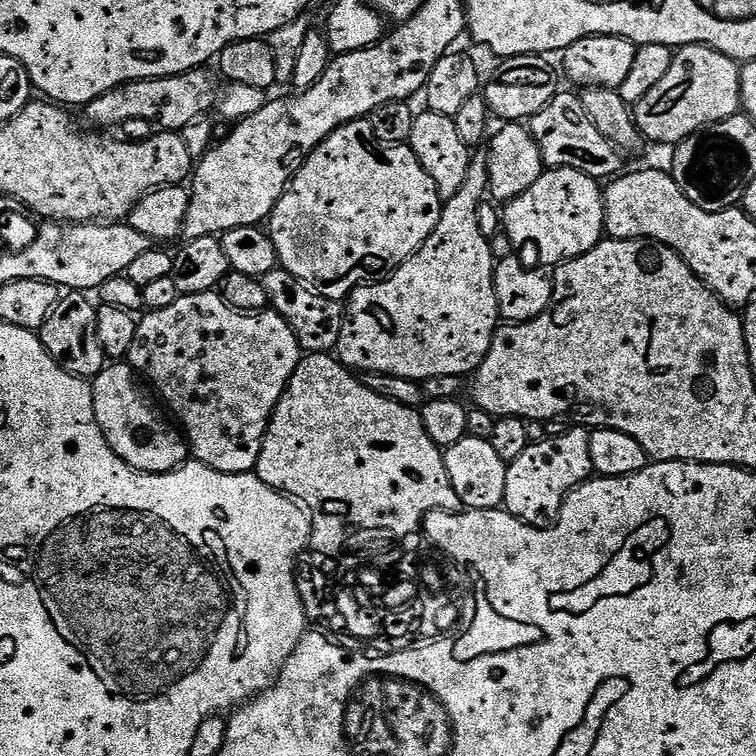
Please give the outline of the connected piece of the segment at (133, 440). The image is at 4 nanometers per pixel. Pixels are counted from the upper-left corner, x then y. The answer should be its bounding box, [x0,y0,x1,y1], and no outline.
[91,363,190,474]

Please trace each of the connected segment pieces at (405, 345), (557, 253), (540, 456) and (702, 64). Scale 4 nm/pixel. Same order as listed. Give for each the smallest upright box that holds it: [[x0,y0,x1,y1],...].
[[335,155,501,382],[502,169,606,266],[503,426,593,528],[634,44,741,146]]

